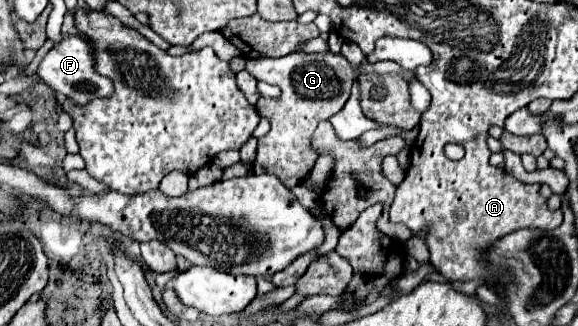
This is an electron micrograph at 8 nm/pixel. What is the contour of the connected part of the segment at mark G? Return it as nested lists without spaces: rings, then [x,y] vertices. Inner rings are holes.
[[[298,51],[276,59],[268,57],[246,59],[246,69],[256,79],[264,79],[266,83],[274,83],[282,89],[280,99],[262,99],[256,103],[258,113],[266,115],[272,127],[264,137],[258,139],[258,153],[252,171],[276,175],[288,189],[294,189],[312,171],[318,155],[310,149],[310,137],[320,121],[330,119],[344,107],[344,103],[350,97],[356,73],[378,73],[378,75],[400,73],[408,83],[412,83],[414,77],[412,71],[406,71],[392,61],[378,61],[378,63],[364,61],[360,67],[354,67],[346,57],[330,51],[310,55]]]

